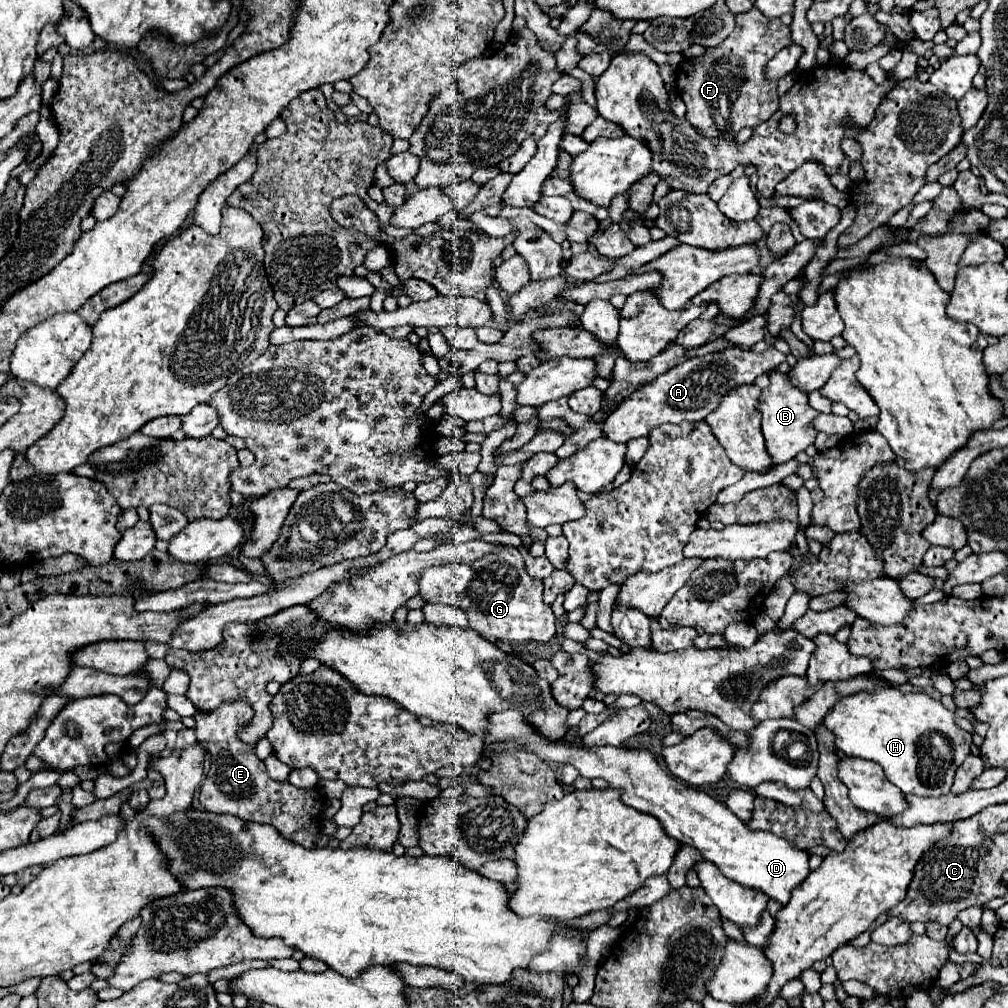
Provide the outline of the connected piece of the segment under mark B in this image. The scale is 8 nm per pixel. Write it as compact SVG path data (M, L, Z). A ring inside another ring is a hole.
M774 369L768 377L770 385L762 389L758 409L762 411L762 433L766 439L766 449L772 455L772 463L780 465L784 461L794 459L800 451L804 451L808 445L814 443L818 431L814 431L810 423L820 415L820 411L808 405L806 391L800 391L798 387L794 387L794 383L790 383L790 373L780 373Z

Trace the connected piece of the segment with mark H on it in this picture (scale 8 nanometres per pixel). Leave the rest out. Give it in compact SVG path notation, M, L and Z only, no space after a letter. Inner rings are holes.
M896 687L878 691L860 691L834 705L824 717L828 729L836 735L836 747L848 757L860 757L882 765L886 777L904 793L922 797L940 797L950 793L956 769L970 755L972 735L956 725L956 713L926 693L900 693ZM932 733L948 737L954 757L948 767L940 767L928 737Z

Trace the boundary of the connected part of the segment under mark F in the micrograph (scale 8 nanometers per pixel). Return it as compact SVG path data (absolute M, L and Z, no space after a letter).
M750 9L746 13L736 15L734 31L718 47L708 49L700 57L686 59L676 69L676 87L688 109L686 121L700 135L706 135L706 139L728 139L728 141L734 139L732 129L740 131L744 127L756 127L762 121L766 121L778 109L778 83L766 79L764 67L770 59L774 59L774 55L780 49L784 49L788 45L792 45L790 29L786 25L782 25L780 19L770 19L770 17L762 15L758 9Z

